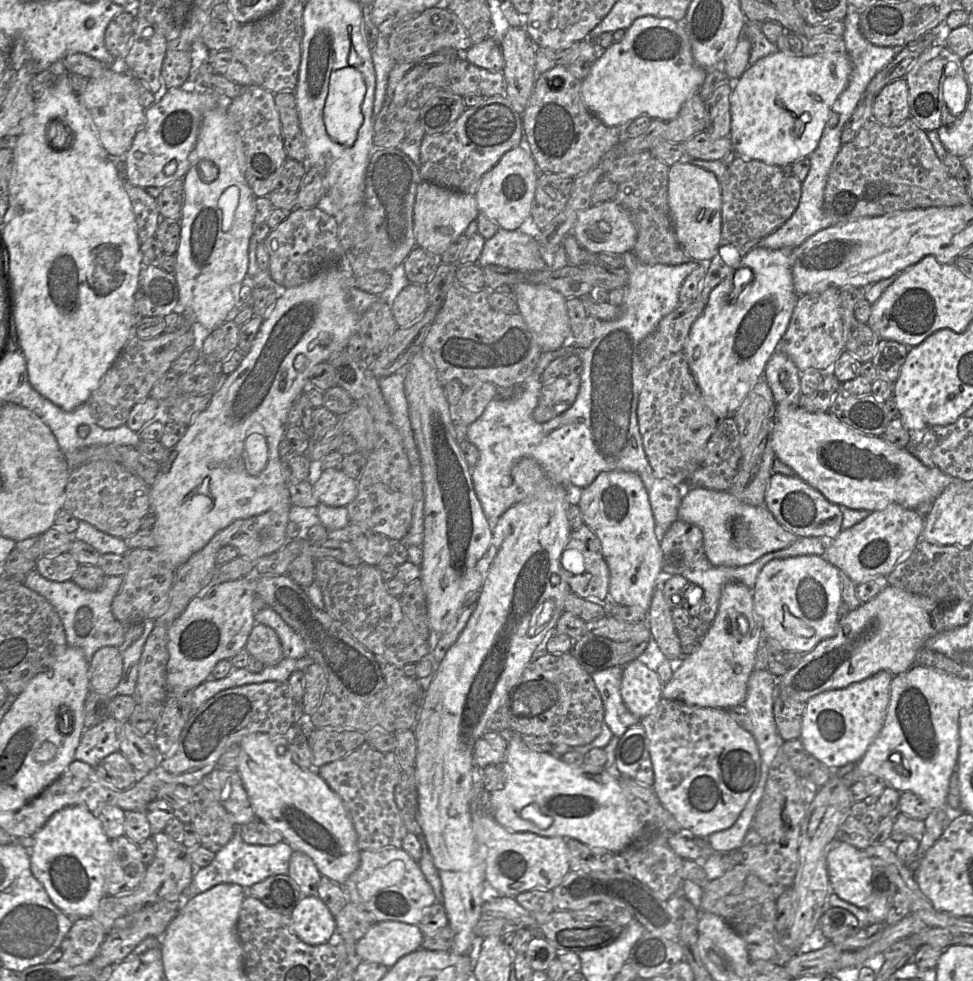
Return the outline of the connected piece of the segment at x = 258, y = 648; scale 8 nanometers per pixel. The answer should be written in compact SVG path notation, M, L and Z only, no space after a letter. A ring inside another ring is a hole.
M261 623L253 626L244 649L265 666L275 665L284 657L281 642L275 630Z

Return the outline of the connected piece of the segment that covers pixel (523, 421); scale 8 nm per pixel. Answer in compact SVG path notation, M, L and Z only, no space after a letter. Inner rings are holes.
M633 252L623 254L623 267L629 275L626 297L622 303L621 315L612 321L603 321L601 334L587 349L578 348L571 341L555 351L542 351L533 374L522 384L513 388L513 395L508 398L497 397L485 408L483 414L468 426L466 439L479 451L479 461L472 469L472 480L475 493L482 509L492 525L512 506L518 503L518 488L513 483L511 471L524 457L535 459L555 482L568 488L582 490L590 485L602 472L628 471L640 476L648 493L651 509L656 524L662 525L663 537L669 527L678 520L678 509L684 491L683 485L673 485L659 478L653 471L646 456L637 420L637 404L648 372L642 364L638 347L641 341L655 330L663 317L679 305L679 291L686 277L693 272L699 262L690 260L679 265L641 263ZM580 355L583 371L581 385L574 404L559 416L545 423L538 423L533 412L539 404L542 387L541 376L545 368L557 357Z

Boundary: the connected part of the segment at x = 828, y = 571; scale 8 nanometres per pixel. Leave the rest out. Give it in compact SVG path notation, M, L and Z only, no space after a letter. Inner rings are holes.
M800 555L774 559L760 572L753 589L754 610L763 618L763 629L780 642L786 650L808 653L824 639L835 635L840 620L838 609L841 604L840 570L819 555Z

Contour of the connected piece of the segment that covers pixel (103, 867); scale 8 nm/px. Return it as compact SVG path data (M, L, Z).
M69 806L55 812L33 837L31 871L53 904L71 918L90 918L106 896L105 885L112 864L111 840L105 834L102 822L85 807Z

